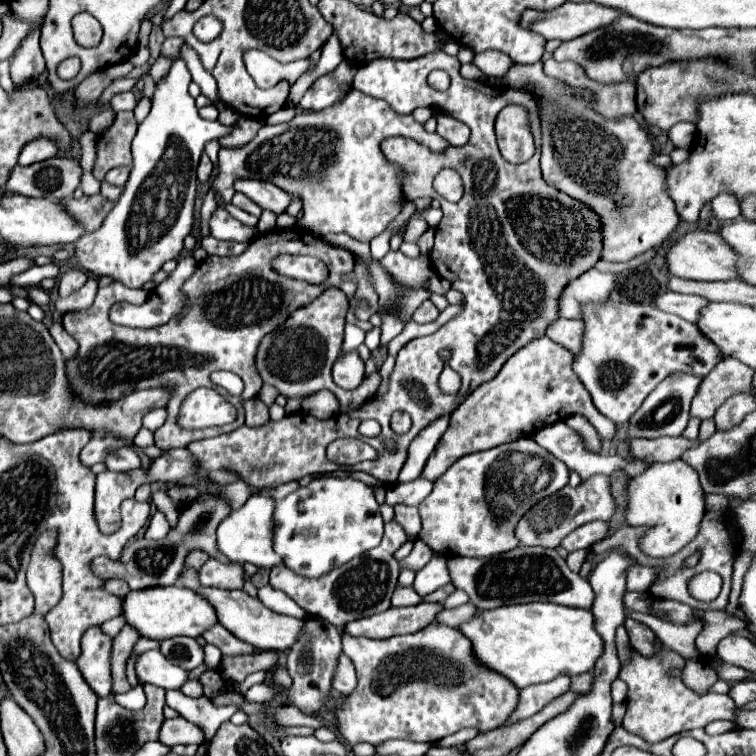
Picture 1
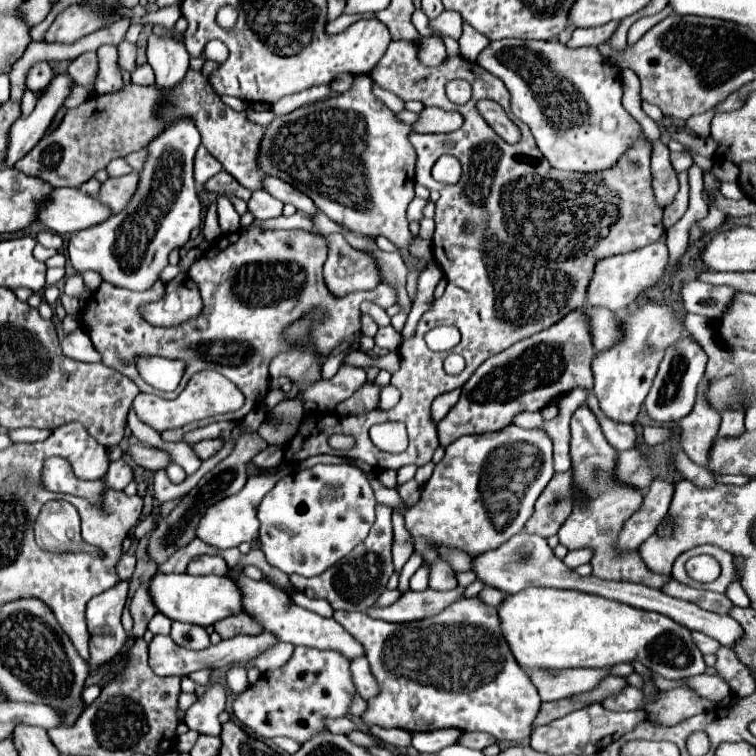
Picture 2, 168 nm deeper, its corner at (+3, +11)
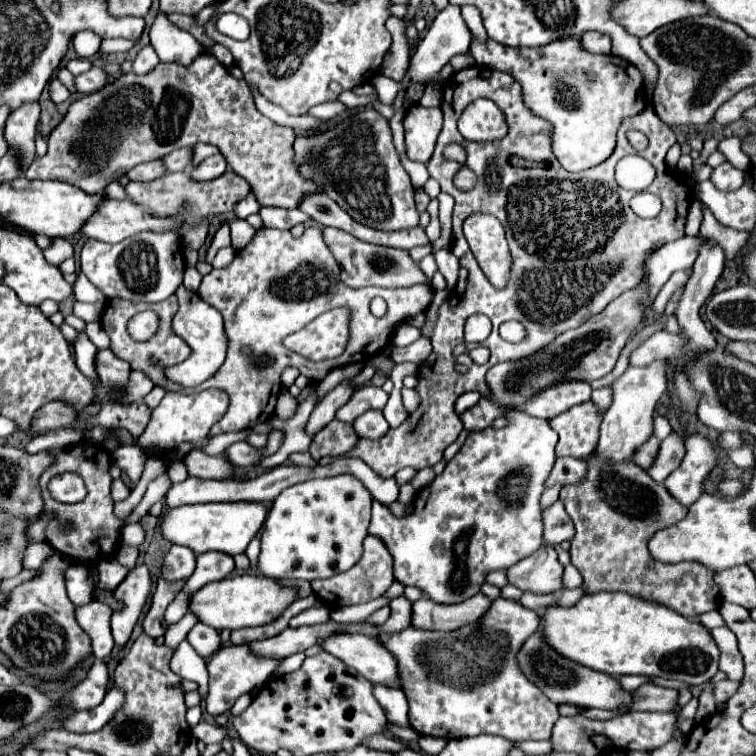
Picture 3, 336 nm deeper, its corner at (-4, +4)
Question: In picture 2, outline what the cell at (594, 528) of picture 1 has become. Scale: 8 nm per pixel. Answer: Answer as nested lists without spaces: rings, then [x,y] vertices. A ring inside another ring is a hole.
[[[581,405],[573,417],[571,417],[571,461],[573,461],[573,477],[577,479],[577,487],[585,489],[585,501],[577,499],[573,513],[559,529],[559,541],[567,549],[583,549],[591,547],[595,551],[591,559],[593,575],[599,579],[611,579],[611,581],[633,581],[643,583],[655,589],[661,589],[663,583],[669,581],[669,577],[661,577],[651,573],[639,553],[625,553],[623,557],[613,555],[613,541],[617,539],[621,525],[639,509],[643,495],[627,485],[621,485],[613,479],[613,463],[615,463],[615,449],[607,443],[595,415],[589,411],[587,405]]]

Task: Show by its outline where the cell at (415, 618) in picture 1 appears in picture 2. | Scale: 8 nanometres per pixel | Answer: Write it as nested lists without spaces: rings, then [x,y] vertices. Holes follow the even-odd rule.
[[[463,587],[451,589],[451,591],[435,591],[435,589],[425,589],[421,593],[415,591],[405,591],[399,601],[395,601],[389,607],[371,607],[367,613],[369,617],[385,619],[389,623],[407,623],[407,621],[417,621],[431,617],[457,601],[463,593]]]

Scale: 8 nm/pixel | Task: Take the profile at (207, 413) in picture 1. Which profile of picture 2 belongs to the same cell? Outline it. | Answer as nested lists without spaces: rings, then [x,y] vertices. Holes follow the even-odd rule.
[[[217,371],[195,373],[188,381],[183,394],[185,394],[185,399],[161,399],[157,395],[139,393],[137,399],[133,401],[133,409],[143,423],[153,427],[155,431],[165,431],[165,429],[171,429],[171,427],[183,427],[187,423],[199,421],[205,419],[205,417],[237,411],[237,409],[241,409],[241,405],[245,401],[243,393],[227,377],[221,377],[221,373],[217,373]]]

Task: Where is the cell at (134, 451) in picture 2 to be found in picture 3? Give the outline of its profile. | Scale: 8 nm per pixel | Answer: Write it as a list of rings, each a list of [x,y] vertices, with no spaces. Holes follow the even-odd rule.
[[[192,450],[186,458],[184,464],[188,466],[188,472],[198,478],[236,478],[236,466],[228,460],[228,456],[218,454],[218,456],[208,456],[200,450]]]

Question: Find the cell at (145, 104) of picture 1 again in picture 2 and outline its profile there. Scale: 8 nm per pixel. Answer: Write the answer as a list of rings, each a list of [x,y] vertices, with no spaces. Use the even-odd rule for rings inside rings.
[[[143,65],[143,67],[137,67],[133,73],[133,83],[139,83],[139,85],[153,85],[155,83],[155,75],[153,75],[153,69],[149,65]]]

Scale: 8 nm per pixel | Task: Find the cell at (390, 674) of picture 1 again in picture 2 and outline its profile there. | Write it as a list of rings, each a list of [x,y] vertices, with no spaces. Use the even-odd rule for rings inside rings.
[[[461,597],[449,605],[449,609],[409,623],[377,621],[367,613],[357,611],[335,611],[333,619],[341,623],[351,637],[361,641],[371,673],[379,685],[377,697],[367,701],[367,709],[361,715],[361,721],[367,727],[379,725],[383,729],[399,728],[409,733],[455,727],[461,731],[485,731],[495,739],[507,741],[521,741],[531,735],[531,723],[539,711],[541,699],[527,673],[513,659],[509,645],[501,635],[495,607],[481,603],[477,597]]]

